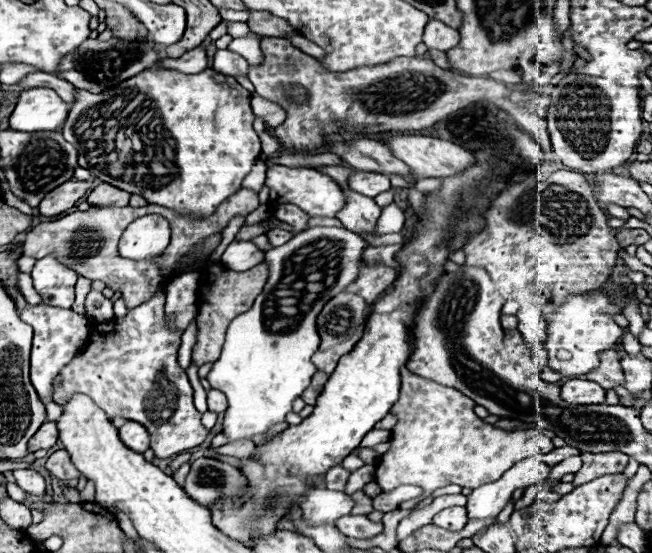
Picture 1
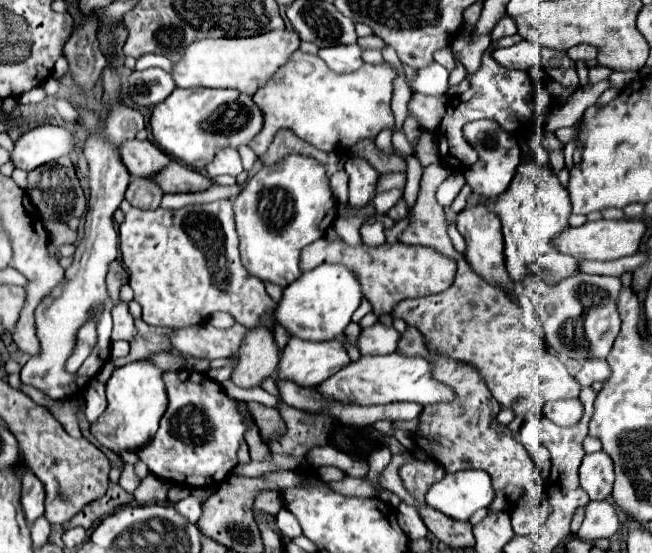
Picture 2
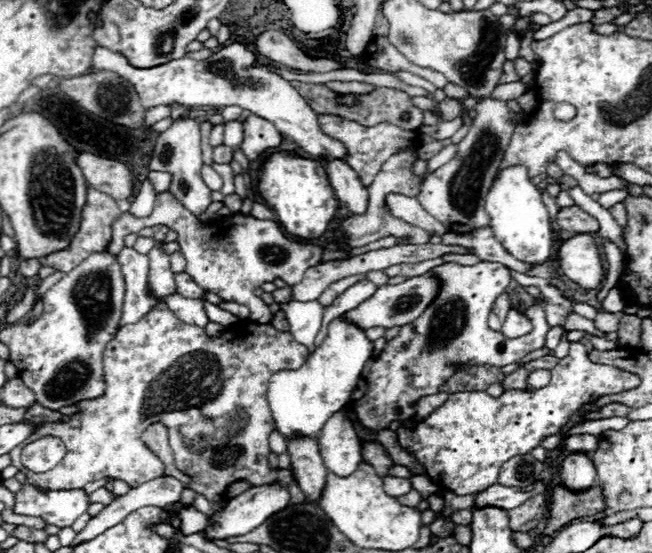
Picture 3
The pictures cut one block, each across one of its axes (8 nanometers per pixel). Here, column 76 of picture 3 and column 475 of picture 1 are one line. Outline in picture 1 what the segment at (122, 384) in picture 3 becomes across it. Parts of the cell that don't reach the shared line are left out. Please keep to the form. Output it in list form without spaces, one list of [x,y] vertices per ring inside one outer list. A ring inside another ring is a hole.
[[[400,368],[400,398],[392,406],[390,414],[396,416],[396,426],[390,432],[390,448],[376,460],[376,482],[382,488],[382,492],[390,492],[398,486],[412,484],[422,488],[422,496],[430,496],[434,490],[444,488],[448,484],[458,484],[462,488],[478,488],[482,484],[498,480],[508,468],[512,468],[516,462],[536,456],[536,454],[548,454],[554,450],[552,440],[536,430],[502,430],[492,424],[486,424],[474,414],[474,400],[468,400],[468,396],[448,390],[448,386],[432,384],[420,376],[414,376],[406,368]]]

